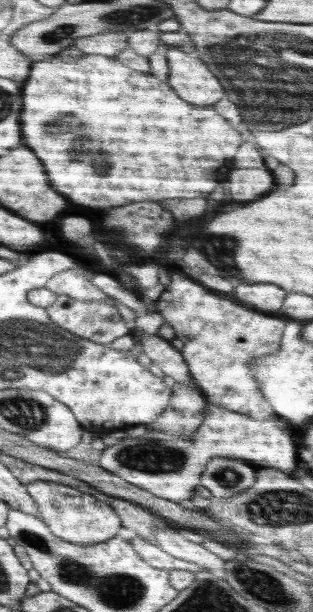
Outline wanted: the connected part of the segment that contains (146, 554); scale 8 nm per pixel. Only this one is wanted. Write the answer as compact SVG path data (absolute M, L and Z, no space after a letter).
M136 536L129 539L133 549L149 564L157 569L164 569L165 571L171 571L173 569L185 569L192 572L201 572L203 567L190 561L183 559L177 559L172 555L169 555L166 551L163 551L155 542L143 539Z

